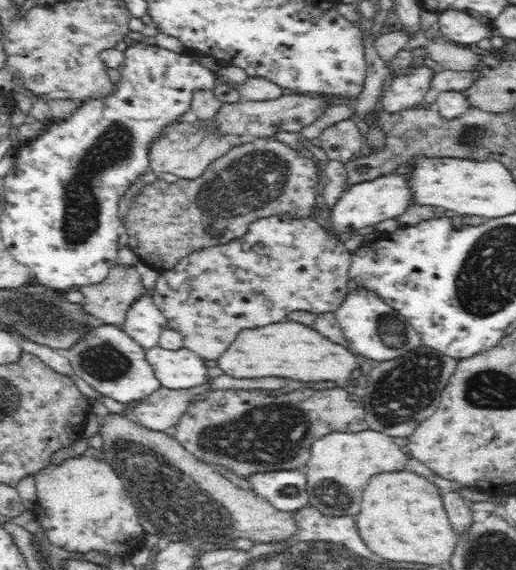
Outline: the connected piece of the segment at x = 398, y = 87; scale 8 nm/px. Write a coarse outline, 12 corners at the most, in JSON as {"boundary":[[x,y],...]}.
{"boundary":[[433,71],[397,76],[379,97],[389,114],[425,106]]}

